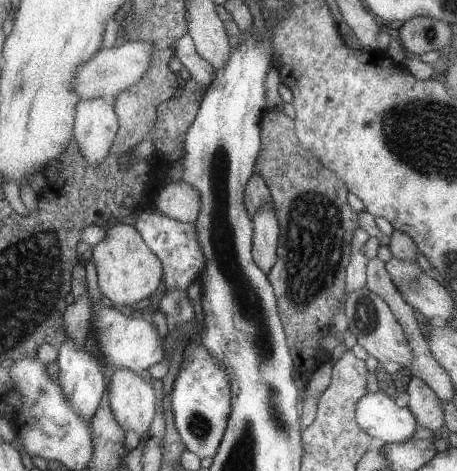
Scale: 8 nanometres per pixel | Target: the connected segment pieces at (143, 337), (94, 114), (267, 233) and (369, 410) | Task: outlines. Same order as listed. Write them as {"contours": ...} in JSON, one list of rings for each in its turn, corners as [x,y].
{"contours":[[[[94,258],[87,262],[89,277],[89,291],[93,299],[95,310],[95,330],[97,331],[98,348],[103,353],[103,358],[109,366],[119,366],[121,369],[136,371],[136,374],[146,375],[148,368],[164,358],[160,339],[153,324],[147,323],[141,318],[129,318],[120,312],[114,304],[104,306],[103,290],[99,285],[99,268]]],[[[84,99],[76,115],[75,142],[91,166],[98,167],[110,156],[121,120],[113,100]]],[[[273,202],[259,209],[254,222],[254,259],[259,267],[269,273],[277,261],[279,224]]],[[[384,389],[360,397],[355,417],[362,430],[377,438],[380,444],[407,441],[420,428],[412,411],[396,405]]]]}

